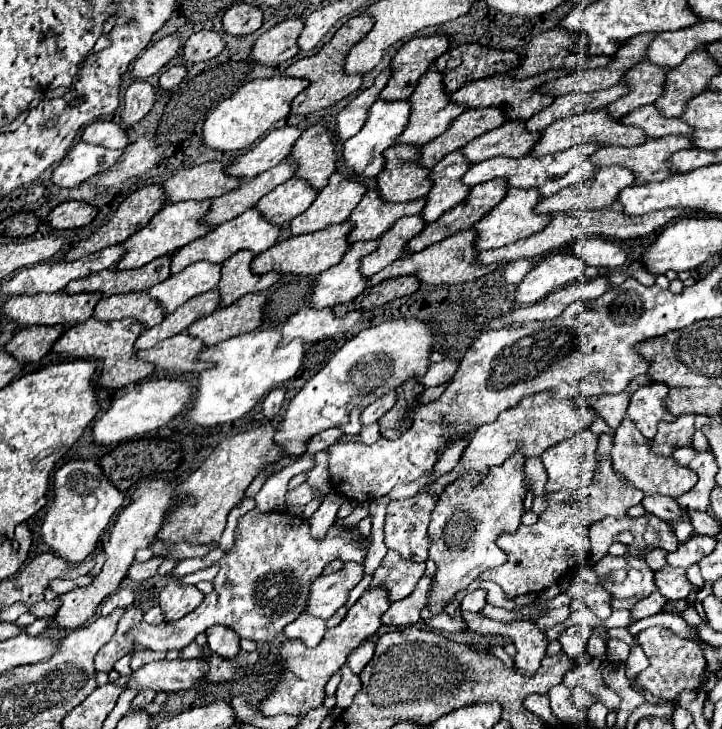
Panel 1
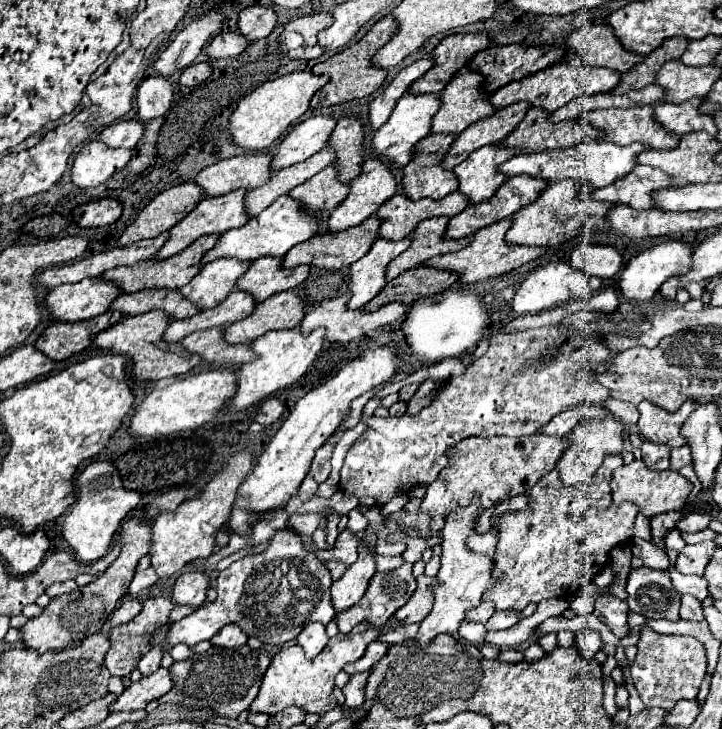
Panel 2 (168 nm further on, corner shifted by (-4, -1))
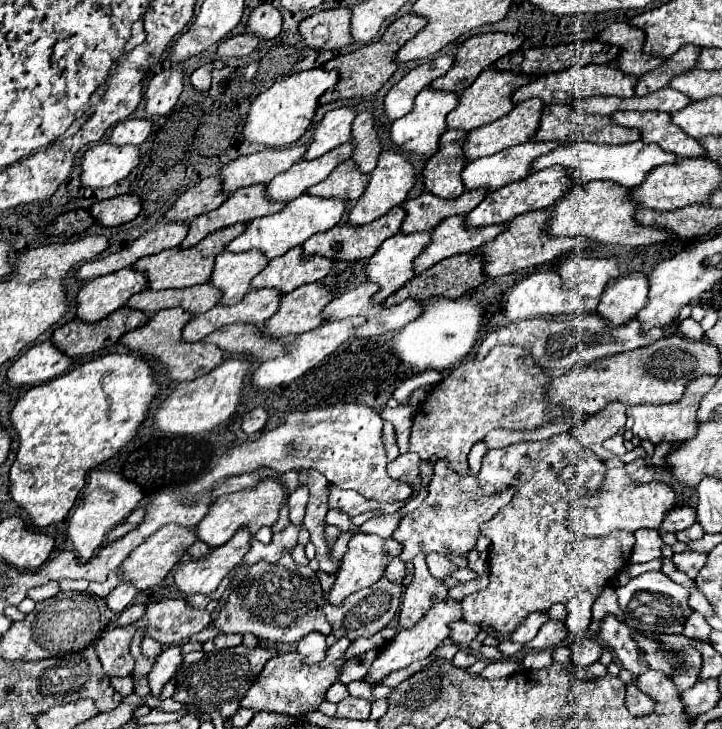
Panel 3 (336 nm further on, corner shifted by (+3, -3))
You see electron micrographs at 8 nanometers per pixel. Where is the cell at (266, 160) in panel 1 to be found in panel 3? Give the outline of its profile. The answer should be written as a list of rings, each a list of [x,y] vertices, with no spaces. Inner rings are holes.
[[[340,107],[324,115],[322,123],[316,127],[316,133],[312,135],[312,141],[308,145],[308,151],[304,159],[314,159],[324,153],[328,153],[334,147],[340,147],[348,141],[352,141],[352,121],[356,119],[358,111],[354,107]]]

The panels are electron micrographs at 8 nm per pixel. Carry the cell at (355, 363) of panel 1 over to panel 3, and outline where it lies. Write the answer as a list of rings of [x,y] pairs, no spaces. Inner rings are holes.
[[[266,479],[264,483],[258,483],[256,489],[250,491],[238,491],[238,493],[230,493],[230,495],[220,495],[212,505],[208,515],[198,523],[196,527],[196,537],[200,541],[204,541],[210,549],[216,549],[220,545],[224,545],[240,527],[248,527],[252,533],[256,533],[260,527],[264,525],[272,525],[278,519],[278,509],[286,503],[288,495],[280,485],[280,479],[272,481]]]

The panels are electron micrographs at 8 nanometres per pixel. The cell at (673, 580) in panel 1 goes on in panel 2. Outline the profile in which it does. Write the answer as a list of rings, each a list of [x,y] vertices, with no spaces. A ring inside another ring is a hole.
[[[683,595],[681,597],[681,609],[679,609],[681,619],[689,619],[689,621],[701,621],[703,619],[703,611],[701,611],[701,601],[691,597],[691,595]]]

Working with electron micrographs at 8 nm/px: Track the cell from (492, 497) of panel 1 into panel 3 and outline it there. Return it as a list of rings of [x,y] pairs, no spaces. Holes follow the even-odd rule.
[[[452,599],[442,601],[442,603],[436,603],[436,605],[428,611],[428,615],[426,615],[422,621],[418,621],[412,629],[400,631],[390,643],[384,645],[384,649],[380,649],[380,653],[378,653],[376,661],[372,663],[370,671],[366,673],[364,681],[370,683],[372,687],[376,687],[376,685],[380,685],[392,671],[404,669],[404,667],[408,667],[410,663],[428,657],[442,641],[448,639],[448,635],[450,635],[448,623],[458,621],[458,619],[462,619],[462,607],[460,607],[460,603],[456,603],[456,601],[452,601]]]

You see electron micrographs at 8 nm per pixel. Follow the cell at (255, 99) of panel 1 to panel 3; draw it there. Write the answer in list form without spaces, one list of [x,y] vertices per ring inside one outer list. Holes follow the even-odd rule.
[[[326,69],[300,71],[274,83],[268,91],[260,93],[252,101],[248,121],[242,133],[244,139],[266,147],[284,147],[296,143],[308,131],[318,109],[318,99],[324,95],[328,87],[334,87],[336,83],[338,83],[338,71],[326,71]]]

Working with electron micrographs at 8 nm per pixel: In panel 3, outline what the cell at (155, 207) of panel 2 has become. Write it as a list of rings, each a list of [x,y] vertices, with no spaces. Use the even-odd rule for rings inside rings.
[[[220,177],[202,179],[200,185],[188,189],[184,195],[180,195],[180,199],[168,211],[164,221],[172,221],[172,219],[190,221],[190,219],[196,219],[202,213],[218,209],[228,199],[228,193],[222,193],[222,191],[224,189],[222,189]]]

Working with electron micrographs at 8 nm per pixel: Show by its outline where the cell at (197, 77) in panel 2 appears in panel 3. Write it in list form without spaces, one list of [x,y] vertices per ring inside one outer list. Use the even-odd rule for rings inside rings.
[[[224,61],[208,63],[208,65],[196,69],[196,71],[190,75],[190,83],[192,83],[198,91],[208,91],[208,89],[210,89],[210,83],[212,83],[212,71],[214,71],[214,69],[222,69],[222,67],[224,67]]]

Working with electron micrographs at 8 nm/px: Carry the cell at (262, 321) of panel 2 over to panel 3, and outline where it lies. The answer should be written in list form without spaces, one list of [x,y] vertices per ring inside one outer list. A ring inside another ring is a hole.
[[[322,283],[302,285],[292,293],[286,293],[286,299],[282,299],[278,315],[274,315],[274,319],[268,319],[262,327],[264,335],[278,339],[300,335],[320,327],[326,321],[322,311],[334,297],[336,293]]]

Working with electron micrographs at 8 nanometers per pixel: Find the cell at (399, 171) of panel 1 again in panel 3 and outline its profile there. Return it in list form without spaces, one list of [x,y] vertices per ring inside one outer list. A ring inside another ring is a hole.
[[[462,129],[446,131],[446,135],[442,135],[438,153],[426,163],[426,169],[424,169],[426,191],[442,199],[454,199],[464,193],[464,183],[460,173],[468,163],[462,153],[466,135],[468,131],[462,131]],[[446,191],[456,191],[456,193],[446,193]]]

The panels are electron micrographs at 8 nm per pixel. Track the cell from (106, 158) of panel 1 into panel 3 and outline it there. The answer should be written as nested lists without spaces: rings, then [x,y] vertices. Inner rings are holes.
[[[94,145],[82,157],[82,183],[88,187],[110,187],[126,179],[138,163],[140,151],[134,145]]]

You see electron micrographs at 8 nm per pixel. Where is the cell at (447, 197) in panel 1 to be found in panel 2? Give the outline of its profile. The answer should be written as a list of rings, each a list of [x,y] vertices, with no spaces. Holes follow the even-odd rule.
[[[485,145],[471,153],[461,165],[453,169],[453,173],[459,179],[459,193],[469,197],[469,203],[479,203],[489,199],[499,185],[505,181],[501,173],[497,173],[497,165],[501,161],[507,161],[517,151]]]

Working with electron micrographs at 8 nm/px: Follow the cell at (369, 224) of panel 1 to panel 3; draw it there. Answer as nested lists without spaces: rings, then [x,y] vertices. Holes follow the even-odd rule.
[[[474,189],[466,191],[458,199],[442,199],[432,193],[422,193],[416,199],[408,199],[402,207],[406,209],[406,219],[402,223],[402,233],[416,233],[416,231],[432,231],[452,215],[468,215],[470,209],[478,207],[486,197],[488,189]]]

